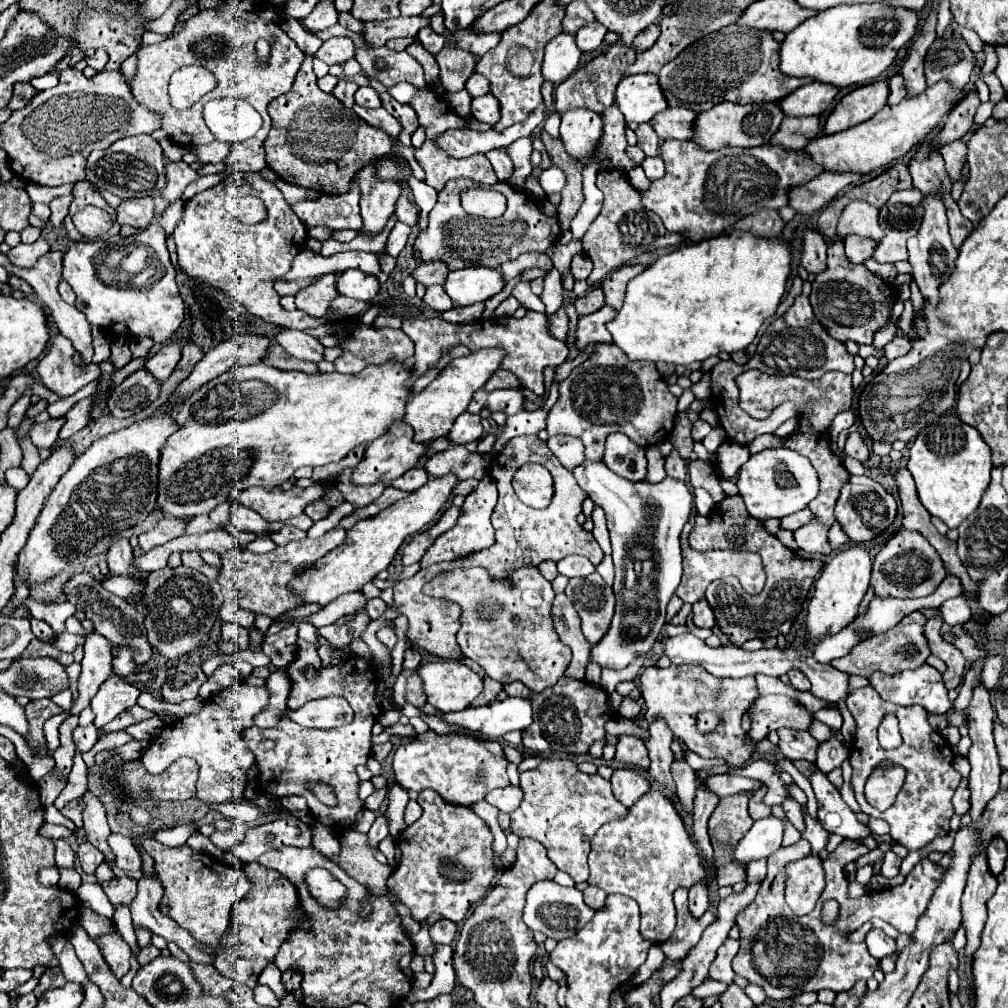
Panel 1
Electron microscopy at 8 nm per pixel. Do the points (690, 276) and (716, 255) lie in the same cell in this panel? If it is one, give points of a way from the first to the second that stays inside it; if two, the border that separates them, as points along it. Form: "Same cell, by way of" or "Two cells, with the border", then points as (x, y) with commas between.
Same cell, by way of (702, 262)

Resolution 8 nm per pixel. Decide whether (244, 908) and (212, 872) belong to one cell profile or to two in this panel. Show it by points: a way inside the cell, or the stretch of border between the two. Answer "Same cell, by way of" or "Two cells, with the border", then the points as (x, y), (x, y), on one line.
Two cells, with the border (227, 930), (230, 925), (231, 911), (235, 903), (244, 896), (247, 896), (248, 892), (252, 889), (252, 882), (250, 882), (250, 879), (243, 871)

